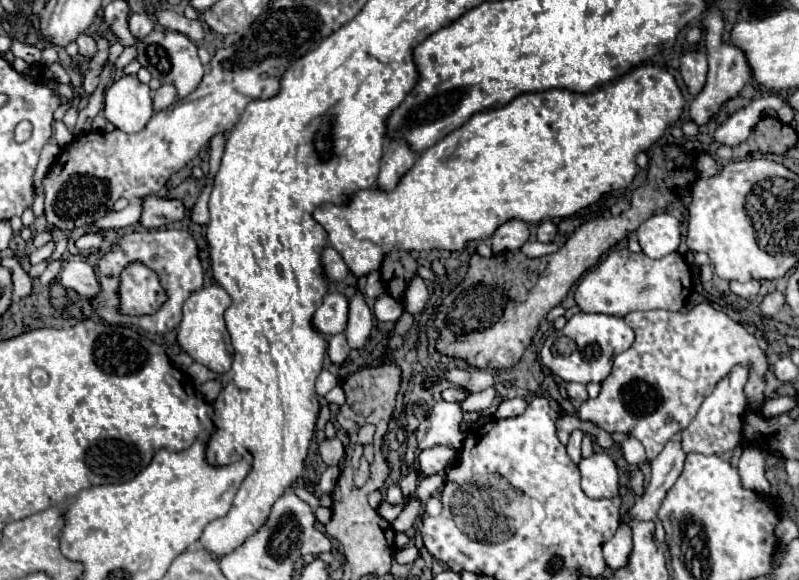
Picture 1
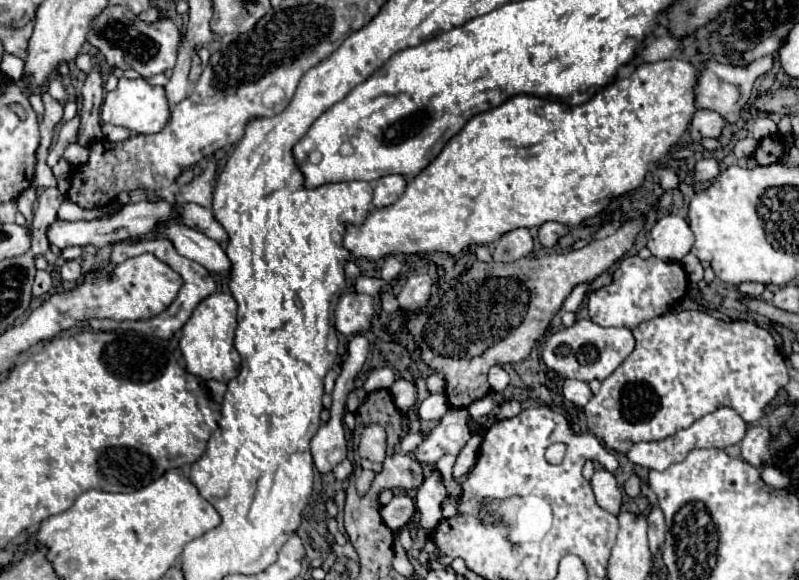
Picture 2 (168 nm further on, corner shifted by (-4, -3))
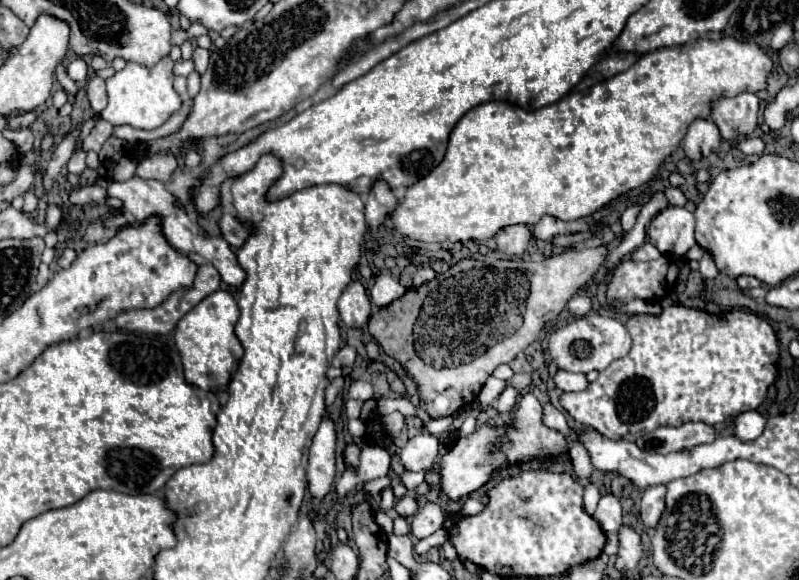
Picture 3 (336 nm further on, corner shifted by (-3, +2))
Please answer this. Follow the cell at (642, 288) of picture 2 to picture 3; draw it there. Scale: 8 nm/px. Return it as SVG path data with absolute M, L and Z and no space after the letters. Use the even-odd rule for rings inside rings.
M665 256L651 262L621 260L611 272L609 294L623 302L631 298L653 300L667 292L667 286L663 286L667 276L671 276L671 286L673 286L679 276L679 270Z

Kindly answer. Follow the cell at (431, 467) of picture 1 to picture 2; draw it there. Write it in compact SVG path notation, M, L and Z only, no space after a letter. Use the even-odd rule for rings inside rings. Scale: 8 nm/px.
M430 469L424 483L416 493L416 509L420 513L420 525L430 533L442 519L440 505L446 499L446 487L442 483L442 475L438 469Z

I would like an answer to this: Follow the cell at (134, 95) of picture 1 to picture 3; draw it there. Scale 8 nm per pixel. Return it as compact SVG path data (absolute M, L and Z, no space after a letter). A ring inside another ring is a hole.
M169 56L161 58L153 68L139 66L135 62L127 62L121 72L115 72L107 78L107 94L109 104L101 112L101 118L111 122L113 126L129 124L139 130L155 130L169 120L173 112L181 108L181 96L173 90L173 60Z

